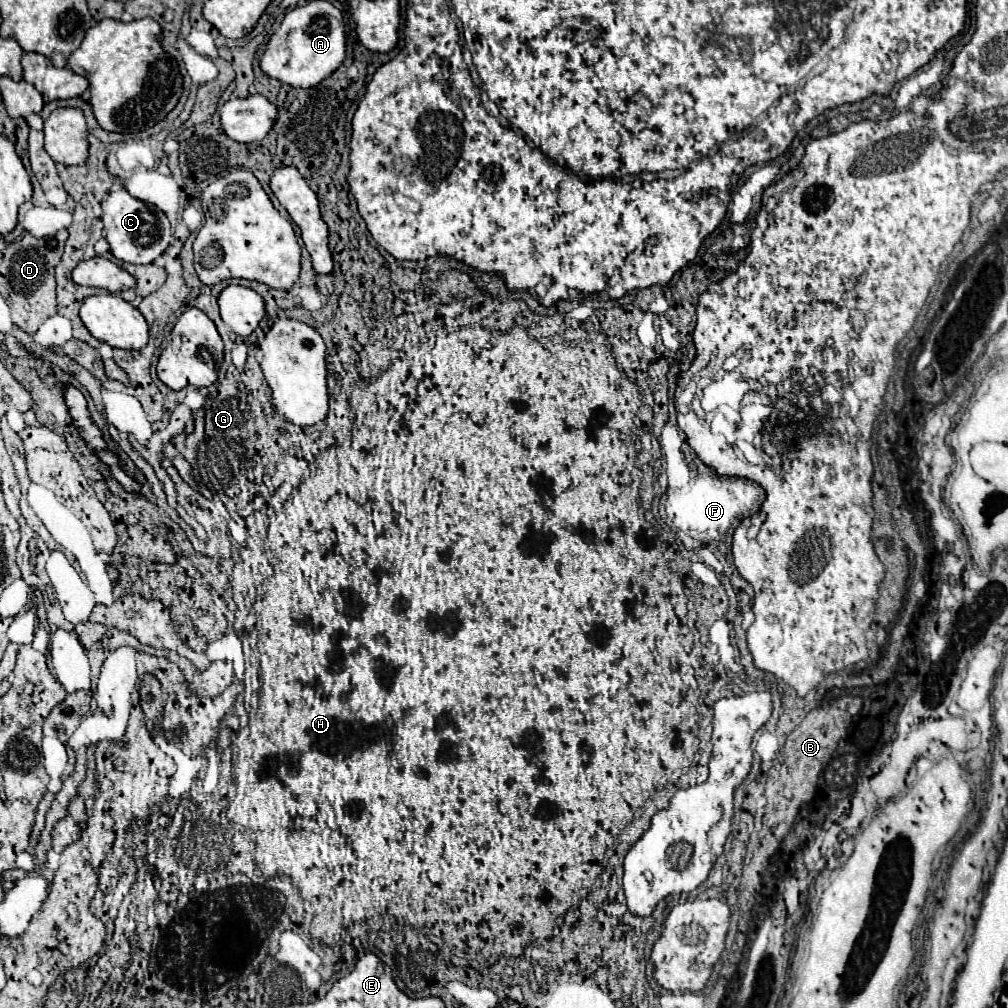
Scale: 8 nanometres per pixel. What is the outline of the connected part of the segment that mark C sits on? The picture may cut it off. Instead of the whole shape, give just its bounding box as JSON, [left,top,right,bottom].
[101,189,173,265]

